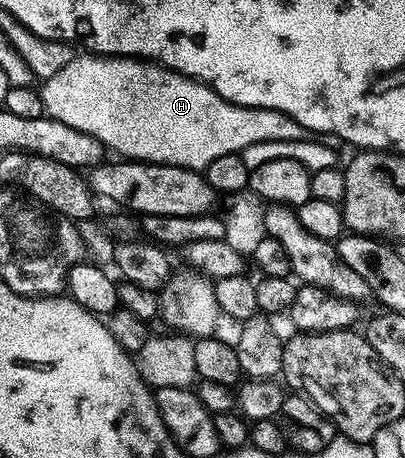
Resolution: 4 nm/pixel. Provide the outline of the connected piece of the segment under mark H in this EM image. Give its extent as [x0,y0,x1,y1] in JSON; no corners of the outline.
[39,54,305,172]

